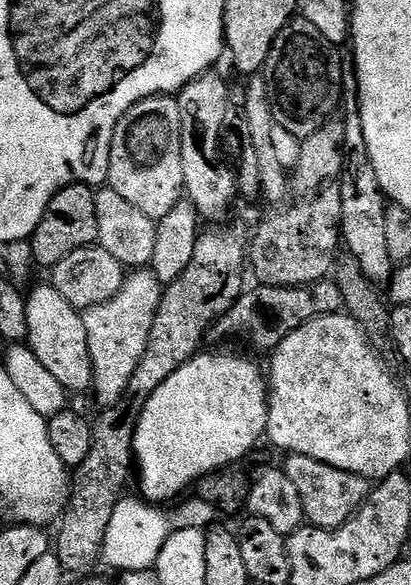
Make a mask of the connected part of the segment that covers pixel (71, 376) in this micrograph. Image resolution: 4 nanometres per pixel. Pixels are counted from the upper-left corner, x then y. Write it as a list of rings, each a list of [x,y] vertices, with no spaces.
[[[50,285],[35,287],[26,292],[29,333],[25,343],[37,355],[41,364],[53,373],[68,392],[92,390],[95,378],[87,348],[87,334],[80,312],[75,310],[57,289]]]

